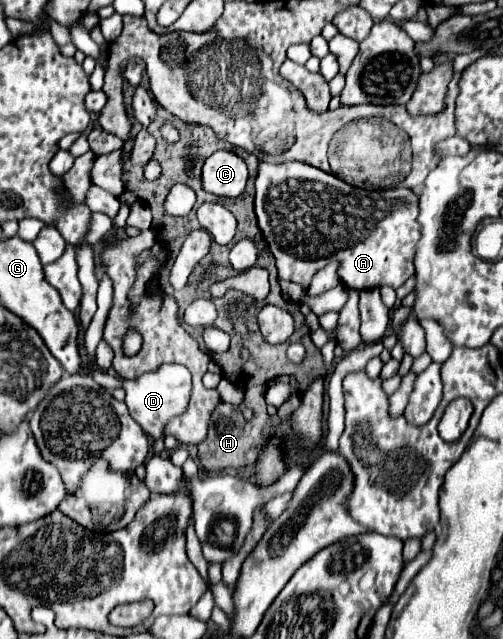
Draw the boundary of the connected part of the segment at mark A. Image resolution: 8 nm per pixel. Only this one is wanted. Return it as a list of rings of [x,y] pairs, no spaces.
[[[262,162],[260,170],[258,170],[258,178],[256,178],[256,216],[258,216],[258,226],[276,258],[276,268],[278,268],[278,278],[280,280],[290,280],[290,282],[298,282],[304,288],[310,286],[312,276],[322,270],[326,264],[330,262],[340,262],[340,280],[348,286],[348,288],[356,288],[356,290],[370,290],[370,288],[378,288],[378,286],[392,286],[394,290],[400,288],[410,276],[414,276],[414,246],[420,238],[420,224],[416,222],[418,218],[418,196],[410,190],[410,188],[390,188],[390,190],[362,190],[362,188],[354,188],[346,182],[342,182],[338,176],[328,174],[324,170],[318,170],[314,166],[308,166],[304,162],[284,162],[284,164],[268,164]]]

